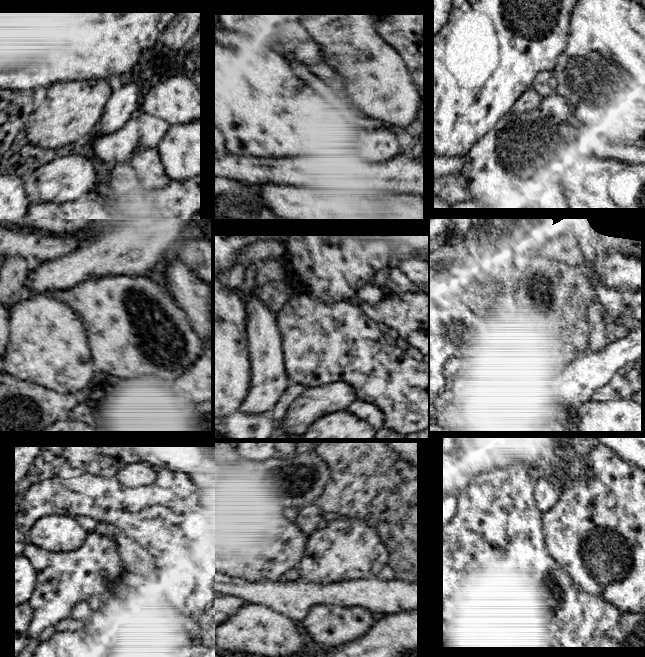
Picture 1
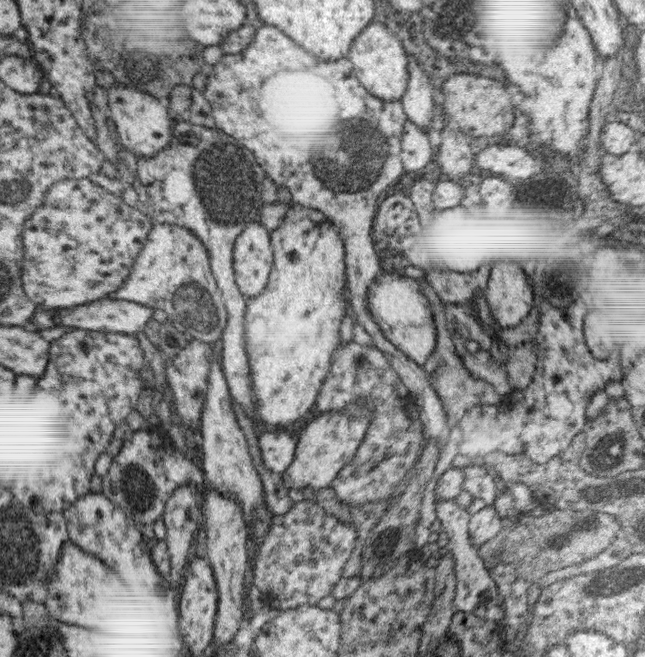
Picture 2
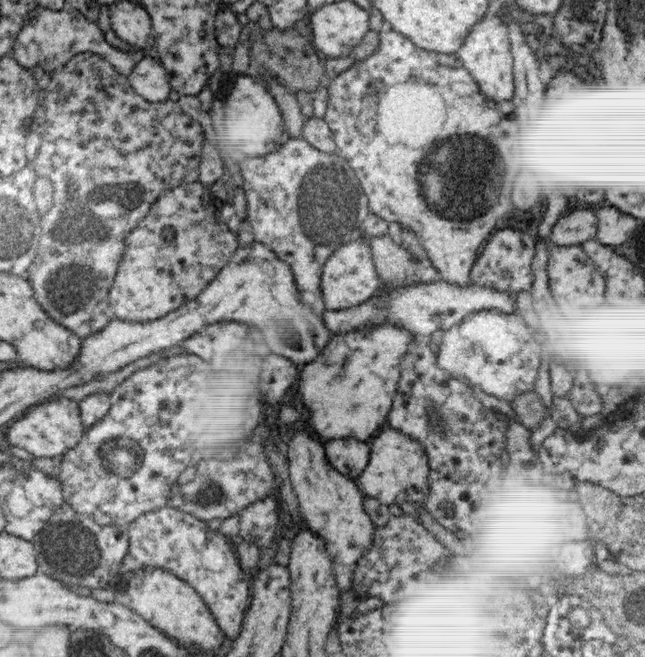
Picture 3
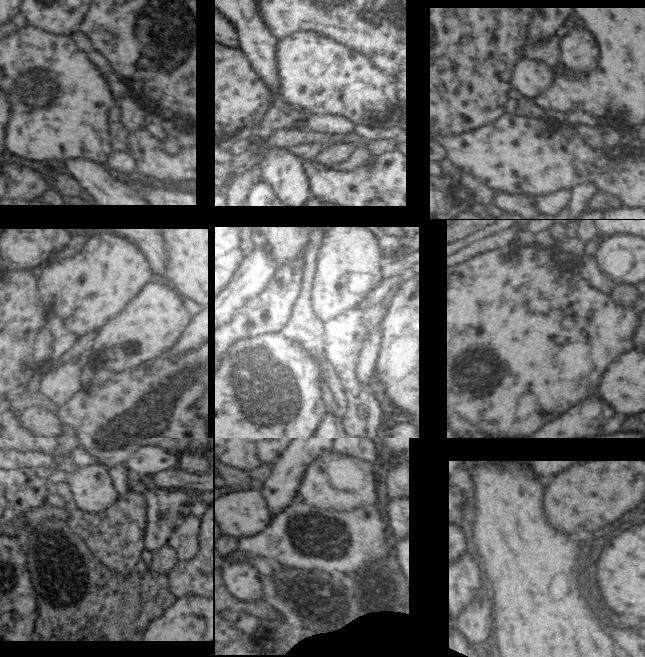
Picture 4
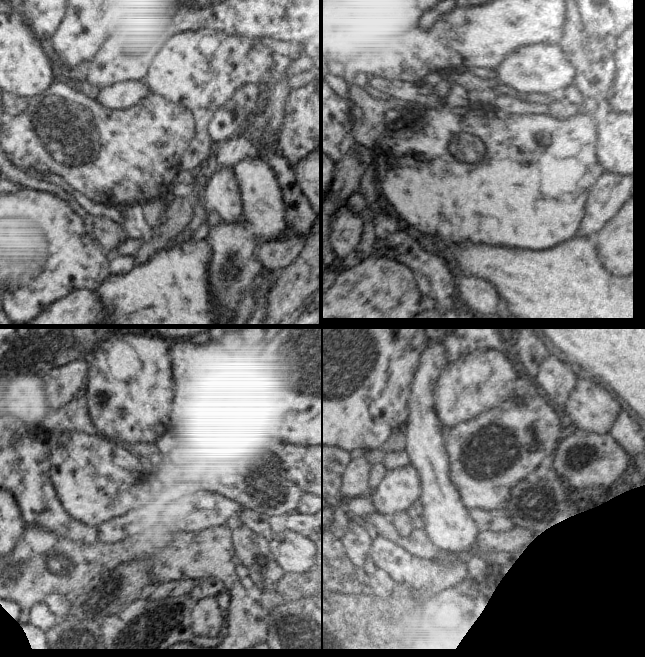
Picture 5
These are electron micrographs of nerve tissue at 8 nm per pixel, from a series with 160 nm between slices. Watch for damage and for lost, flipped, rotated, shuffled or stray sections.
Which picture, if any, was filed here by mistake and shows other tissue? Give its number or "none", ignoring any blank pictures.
none

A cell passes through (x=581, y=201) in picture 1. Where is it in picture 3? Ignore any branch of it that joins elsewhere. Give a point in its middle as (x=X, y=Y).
(x=254, y=289)

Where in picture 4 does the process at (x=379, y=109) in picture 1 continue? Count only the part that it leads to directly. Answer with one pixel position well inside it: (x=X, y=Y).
(x=152, y=321)

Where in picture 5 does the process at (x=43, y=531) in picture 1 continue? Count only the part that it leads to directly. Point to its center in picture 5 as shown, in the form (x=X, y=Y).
(x=400, y=488)

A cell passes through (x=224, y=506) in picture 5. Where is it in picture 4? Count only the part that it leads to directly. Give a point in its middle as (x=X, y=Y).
(x=40, y=424)

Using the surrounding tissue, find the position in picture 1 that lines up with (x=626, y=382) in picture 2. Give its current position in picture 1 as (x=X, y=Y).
(x=180, y=470)

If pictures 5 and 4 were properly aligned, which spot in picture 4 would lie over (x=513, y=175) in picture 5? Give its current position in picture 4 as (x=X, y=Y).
(x=536, y=342)

